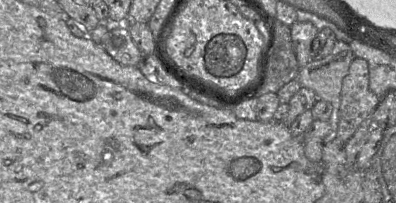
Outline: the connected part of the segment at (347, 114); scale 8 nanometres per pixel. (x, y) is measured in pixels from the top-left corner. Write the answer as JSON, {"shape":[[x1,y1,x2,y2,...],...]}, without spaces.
{"shape":[[354,58,342,81,338,128,335,133,338,143,345,146,377,107,380,99,369,88,367,61]]}

